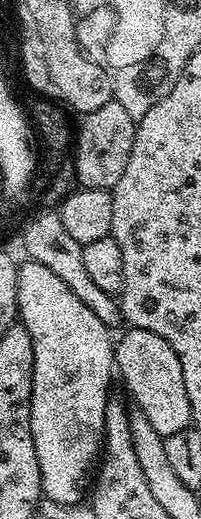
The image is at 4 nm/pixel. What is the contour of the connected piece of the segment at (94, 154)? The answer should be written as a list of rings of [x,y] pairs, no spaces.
[[[115,99],[102,103],[102,107],[98,107],[98,111],[90,111],[83,114],[79,118],[80,130],[74,134],[74,153],[77,184],[81,188],[94,190],[112,190],[117,185],[119,179],[126,171],[126,164],[129,163],[130,151],[133,149],[134,135],[136,134],[137,118],[130,115],[130,111],[126,111],[126,107],[122,107],[122,103],[118,103]]]

